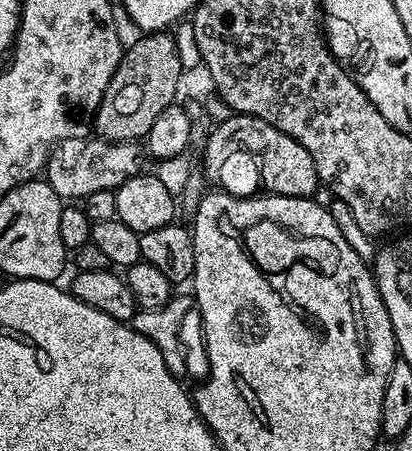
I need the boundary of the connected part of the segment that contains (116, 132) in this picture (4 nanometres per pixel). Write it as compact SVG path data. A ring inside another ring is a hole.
M169 32L148 33L139 36L134 46L127 48L122 62L116 67L108 87L104 91L102 106L92 118L98 128L97 136L106 142L141 142L148 135L152 123L164 107L175 104L177 83L183 67L177 53L177 43Z

